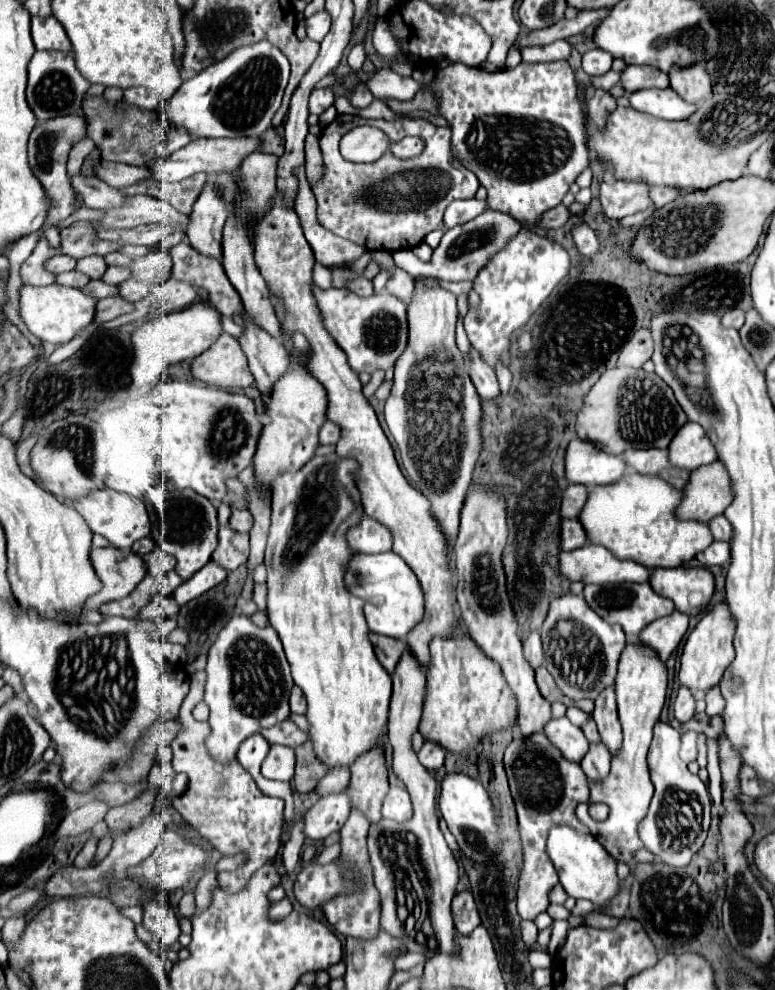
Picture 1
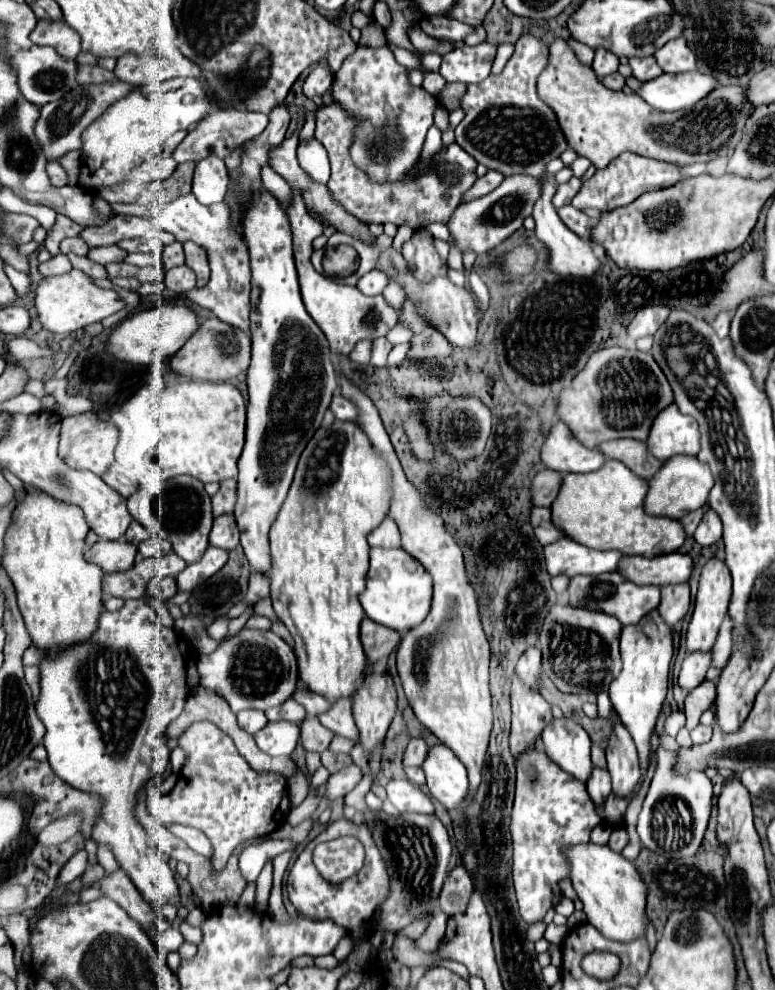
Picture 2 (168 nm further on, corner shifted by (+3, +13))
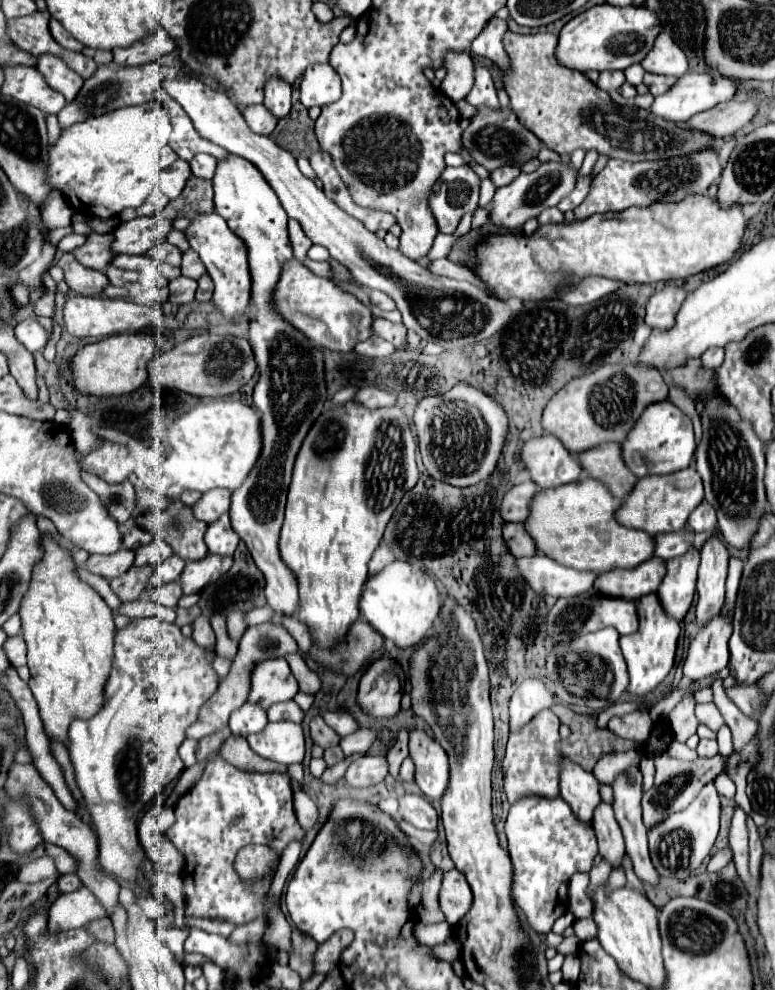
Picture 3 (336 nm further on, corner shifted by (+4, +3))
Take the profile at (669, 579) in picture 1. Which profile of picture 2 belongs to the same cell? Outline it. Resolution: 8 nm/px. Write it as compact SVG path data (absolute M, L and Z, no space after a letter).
M668 553L658 557L624 557L620 559L618 571L622 575L628 575L632 583L652 583L656 587L664 585L676 585L686 583L692 575L692 559L684 553Z

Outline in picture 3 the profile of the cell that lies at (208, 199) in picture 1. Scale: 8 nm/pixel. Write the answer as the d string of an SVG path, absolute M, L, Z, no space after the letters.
M203 153L195 155L195 159L191 159L189 165L191 165L191 171L193 171L195 177L209 179L209 181L213 179L215 169L217 169L217 161L215 161L215 157L211 157L211 155L203 155Z

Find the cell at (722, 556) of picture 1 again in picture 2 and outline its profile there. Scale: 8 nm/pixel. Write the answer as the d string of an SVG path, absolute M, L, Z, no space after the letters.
M708 509L708 511L704 511L704 519L700 521L700 527L694 533L694 541L702 547L708 547L708 545L718 543L720 539L722 539L720 517L712 509Z

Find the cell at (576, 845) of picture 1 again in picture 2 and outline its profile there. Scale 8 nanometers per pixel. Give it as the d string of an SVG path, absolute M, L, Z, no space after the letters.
M594 843L574 845L564 849L570 861L570 879L578 893L578 899L584 905L588 923L594 925L604 937L612 941L632 941L646 937L648 915L646 915L646 895L648 887L640 879L634 863L624 859L620 853L614 853L610 847L600 847Z

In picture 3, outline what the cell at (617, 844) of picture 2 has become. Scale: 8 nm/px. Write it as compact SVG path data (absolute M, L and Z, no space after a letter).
M601 861L599 865L595 865L595 867L591 869L591 873L589 873L589 875L591 875L591 883L589 883L589 887L587 887L587 895L591 895L593 889L609 877L609 873L611 873L611 865L609 865L607 861Z

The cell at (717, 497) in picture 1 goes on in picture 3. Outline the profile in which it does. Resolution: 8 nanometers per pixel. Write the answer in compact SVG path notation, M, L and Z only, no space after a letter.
M687 467L683 471L667 473L667 475L649 475L637 481L635 489L631 491L631 497L625 499L623 509L619 509L617 517L621 525L627 525L631 529L641 529L651 535L679 531L687 525L687 519L695 507L703 501L703 483L701 477L695 473L693 467Z

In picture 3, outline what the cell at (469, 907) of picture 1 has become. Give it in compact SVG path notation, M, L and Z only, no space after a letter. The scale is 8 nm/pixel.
M457 869L447 871L443 875L443 885L439 891L439 905L441 905L441 911L445 913L447 923L457 925L463 919L463 915L469 911L471 901L473 901L473 895L463 873L459 873Z

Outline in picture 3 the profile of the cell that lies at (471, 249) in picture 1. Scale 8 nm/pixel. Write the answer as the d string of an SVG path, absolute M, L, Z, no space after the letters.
M543 163L535 173L521 173L511 181L511 185L497 189L489 209L489 219L493 225L503 229L521 229L527 219L539 217L545 209L555 207L563 197L567 197L575 187L575 179L577 173L573 173L567 163Z

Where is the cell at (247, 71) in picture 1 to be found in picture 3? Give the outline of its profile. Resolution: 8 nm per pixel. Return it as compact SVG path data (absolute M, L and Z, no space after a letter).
M155 101L153 103L145 103L145 105L137 105L137 107L115 109L111 113L101 115L101 117L91 117L91 119L79 123L79 125L71 125L71 129L65 129L61 133L59 141L49 149L49 185L51 185L51 189L59 189L67 197L67 201L71 203L71 209L77 211L77 213L81 213L83 217L115 217L115 215L119 215L119 211L123 211L127 207L139 207L147 199L149 193L151 193L151 213L153 215L159 213L166 207L170 200L163 192L151 192L151 185L154 183L154 188L158 187L159 175L168 169L163 169L160 165L160 152L163 147L169 146L169 135L171 135L171 131L173 131L173 125L171 125L171 119L169 119L167 109L161 107Z

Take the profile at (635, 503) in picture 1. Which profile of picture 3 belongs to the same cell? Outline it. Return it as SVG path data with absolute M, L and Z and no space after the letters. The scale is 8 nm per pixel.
M583 475L579 481L575 483L567 483L567 485L561 485L561 487L555 487L555 489L545 489L545 491L539 491L539 497L535 497L535 501L531 501L531 517L527 517L527 529L531 529L531 537L535 537L535 543L539 545L539 553L547 553L547 557L555 557L555 561L559 561L561 565L571 565L573 569L583 569L583 571L597 571L597 573L603 573L603 571L611 571L611 569L633 569L635 565L641 565L643 561L651 559L655 555L655 537L651 537L649 533L645 531L635 531L635 529L627 529L623 527L617 519L615 519L615 513L617 509L623 505L621 499L617 499L611 489L607 485L603 485L601 481L593 479L591 475Z

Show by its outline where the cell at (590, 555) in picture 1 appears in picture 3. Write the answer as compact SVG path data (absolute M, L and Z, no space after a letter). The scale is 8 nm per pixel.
M547 555L519 559L519 569L535 593L553 597L575 597L593 589L599 573L577 571L557 563Z

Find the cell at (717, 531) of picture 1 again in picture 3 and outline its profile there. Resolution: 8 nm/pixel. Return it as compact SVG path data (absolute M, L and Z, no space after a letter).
M683 529L677 533L663 533L663 535L655 537L655 543L657 543L655 555L663 557L667 561L667 559L679 557L679 555L685 555L691 547L701 549L701 545L707 539L709 539L709 533L695 533L691 529Z

